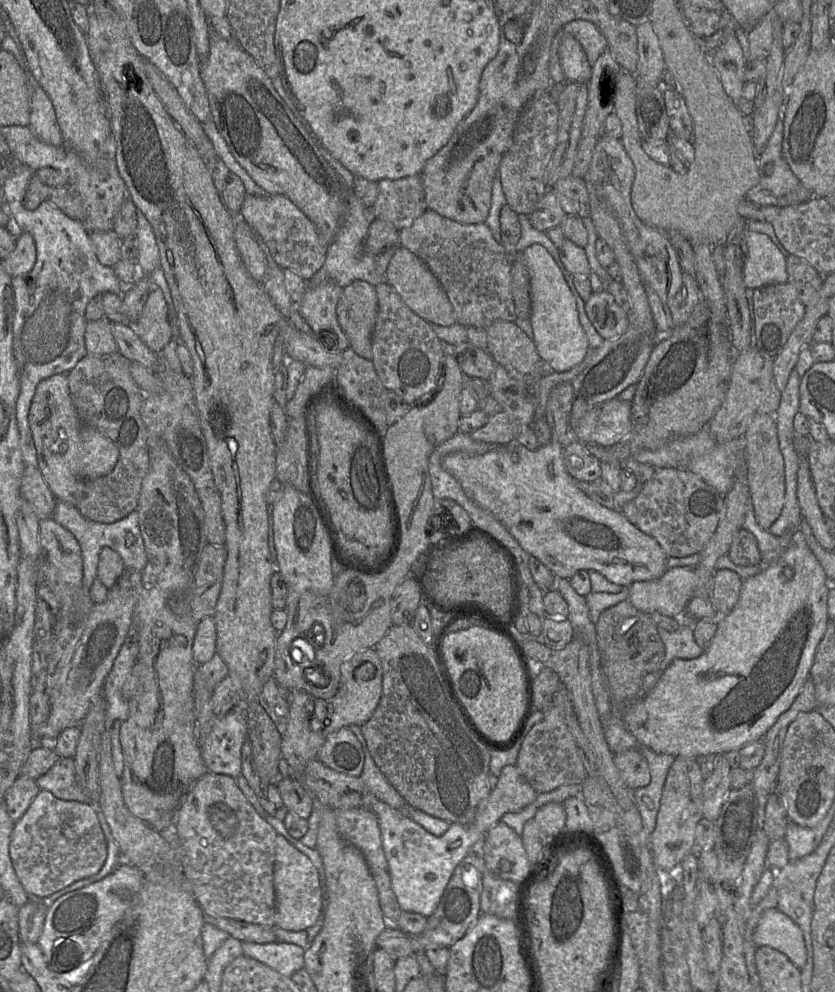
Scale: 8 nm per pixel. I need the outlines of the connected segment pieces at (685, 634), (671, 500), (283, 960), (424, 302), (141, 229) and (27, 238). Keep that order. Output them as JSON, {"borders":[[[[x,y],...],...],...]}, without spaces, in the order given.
{"borders":[[[[682,623],[674,632],[658,627],[660,638],[665,646],[665,655],[659,664],[658,676],[662,675],[674,659],[694,659],[704,652],[694,639],[692,625]]],[[[656,468],[636,498],[622,507],[622,514],[642,532],[652,536],[668,557],[700,553],[725,514],[725,495],[687,469]]],[[[242,942],[243,955],[256,959],[284,976],[304,968],[305,948],[287,942]]],[[[398,246],[386,270],[387,283],[401,296],[403,302],[428,323],[451,326],[456,323],[453,306],[438,279],[426,264],[407,248]]],[[[138,209],[136,218],[136,235],[138,238],[137,263],[140,273],[145,273],[146,276],[150,276],[155,269],[160,267],[159,248],[151,223]]],[[[19,232],[14,251],[1,260],[1,265],[10,277],[17,277],[32,269],[36,260],[36,247],[33,236]]]]}

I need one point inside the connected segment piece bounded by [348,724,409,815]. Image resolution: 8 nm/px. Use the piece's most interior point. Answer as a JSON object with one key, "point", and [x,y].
{"point":[373,778]}

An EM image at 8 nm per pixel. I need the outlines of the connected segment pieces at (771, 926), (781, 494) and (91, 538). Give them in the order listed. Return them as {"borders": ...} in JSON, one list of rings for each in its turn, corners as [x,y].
{"borders":[[[[777,908],[761,916],[753,941],[757,947],[769,946],[788,957],[800,970],[807,962],[807,950],[800,927]]],[[[756,415],[748,425],[744,438],[747,477],[755,518],[768,531],[778,519],[785,497],[784,458],[780,450],[775,415]]],[[[57,500],[53,519],[70,531],[79,543],[83,561],[83,586],[90,588],[97,578],[100,553],[104,548],[115,551],[122,559],[128,570],[143,572],[147,564],[147,554],[142,537],[137,509],[125,518],[111,524],[94,522],[84,517],[79,510],[64,501]]]]}

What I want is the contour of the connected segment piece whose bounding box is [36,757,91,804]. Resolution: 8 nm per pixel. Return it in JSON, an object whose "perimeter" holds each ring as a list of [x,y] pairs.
{"perimeter":[[[61,757],[45,774],[38,777],[36,782],[41,790],[48,790],[60,799],[91,804],[90,797],[76,780],[72,757]]]}

